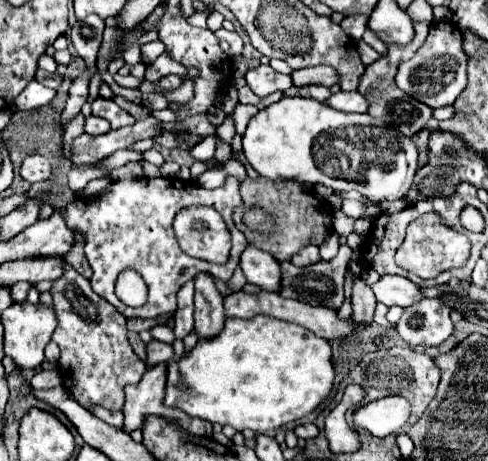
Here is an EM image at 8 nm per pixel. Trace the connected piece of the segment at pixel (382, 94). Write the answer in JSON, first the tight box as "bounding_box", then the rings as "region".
{"bounding_box":[358,22,432,136],"region":[[[416,22],[414,24],[414,30],[416,30],[414,40],[406,46],[398,46],[398,44],[388,46],[388,56],[384,56],[384,58],[376,60],[374,64],[366,66],[366,72],[362,74],[360,86],[358,86],[358,92],[364,94],[366,100],[370,102],[368,114],[388,120],[388,124],[392,124],[398,132],[406,132],[406,136],[414,136],[416,132],[420,132],[426,126],[426,122],[432,118],[432,110],[426,104],[420,104],[418,100],[412,100],[406,92],[400,92],[400,88],[396,88],[396,84],[394,84],[394,76],[396,76],[398,64],[402,60],[408,60],[422,46],[422,42],[428,36],[428,28],[430,28],[430,22]]]}

